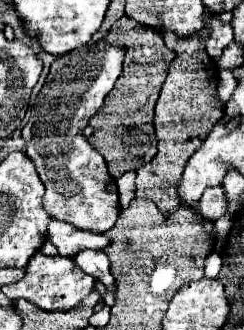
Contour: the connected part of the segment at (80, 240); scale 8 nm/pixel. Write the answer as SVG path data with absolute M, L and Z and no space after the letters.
M52 220L48 224L48 240L56 244L62 256L76 256L82 250L104 250L104 234L86 232L66 222Z

